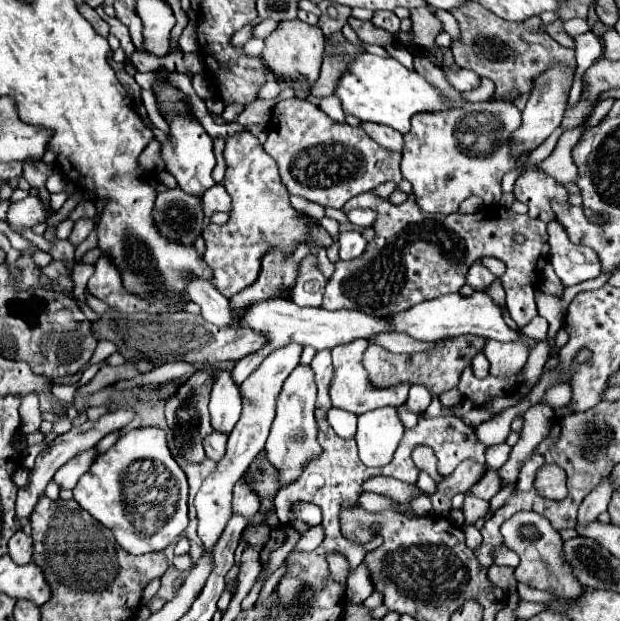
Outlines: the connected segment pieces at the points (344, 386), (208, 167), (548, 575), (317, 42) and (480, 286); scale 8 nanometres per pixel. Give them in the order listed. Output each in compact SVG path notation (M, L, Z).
M364 339L352 341L350 345L340 345L332 349L332 361L334 361L334 377L330 383L330 399L332 405L350 413L366 413L378 407L388 407L388 405L402 405L408 397L408 385L398 385L394 389L374 389L368 381L366 369L362 364L362 358L369 342Z
M162 83L156 87L158 91L158 103L160 103L160 113L166 117L170 125L170 135L168 141L162 145L162 157L166 161L166 169L176 177L178 187L190 195L202 197L206 189L214 185L212 179L212 169L216 165L216 157L212 151L212 139L208 133L202 129L202 125L188 113L186 103L182 101L182 95L172 89L164 87Z
M516 513L508 521L504 521L500 531L502 531L504 543L520 557L520 565L514 569L516 581L526 583L534 589L550 591L556 597L570 597L570 599L578 597L578 593L582 591L582 585L574 581L570 565L562 557L562 537L558 535L558 531L552 529L546 517L542 517L540 513Z
M300 19L282 21L278 27L264 39L262 57L266 65L278 75L286 79L298 79L306 83L314 83L320 73L320 65L324 59L324 33L318 25L308 25Z
M474 261L474 265L468 269L468 275L466 275L466 283L476 289L476 291L484 291L484 287L488 287L496 277L482 265L482 261Z

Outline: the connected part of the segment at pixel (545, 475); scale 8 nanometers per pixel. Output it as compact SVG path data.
M544 465L536 477L536 489L548 499L566 497L566 473L558 465Z

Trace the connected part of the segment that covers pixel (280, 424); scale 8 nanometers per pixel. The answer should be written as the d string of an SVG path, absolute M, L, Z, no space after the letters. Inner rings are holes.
M298 365L288 379L284 381L282 393L278 397L278 407L276 407L276 419L270 427L270 435L266 441L266 453L268 459L276 469L280 469L280 485L292 483L306 461L316 457L322 447L318 445L316 439L316 419L314 419L314 401L316 401L316 385L314 385L314 371L310 365Z

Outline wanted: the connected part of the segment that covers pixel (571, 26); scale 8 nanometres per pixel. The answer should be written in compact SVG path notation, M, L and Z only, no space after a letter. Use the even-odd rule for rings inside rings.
M570 19L570 21L566 21L564 23L564 29L572 35L572 37L576 37L576 35L580 35L580 33L586 33L586 31L590 31L590 25L588 25L588 19Z

